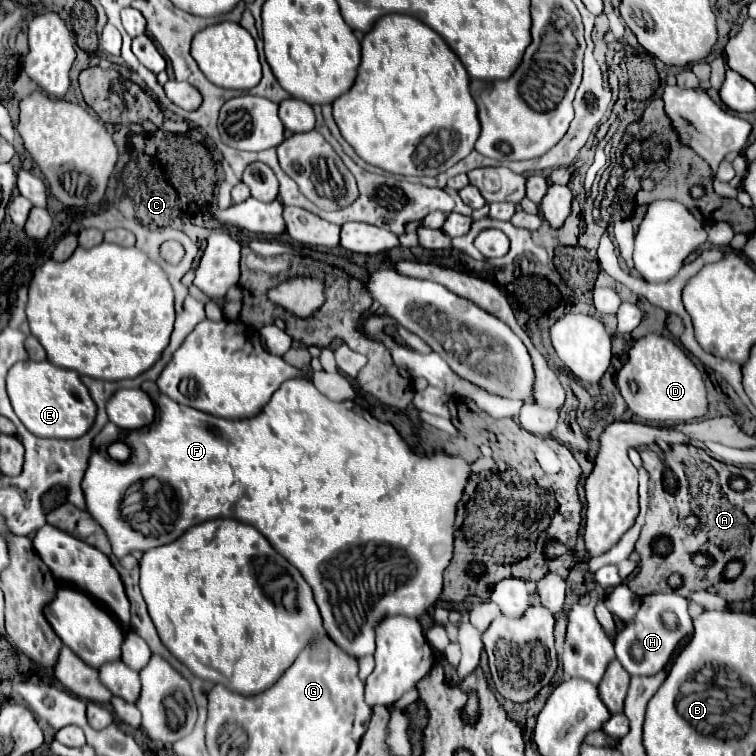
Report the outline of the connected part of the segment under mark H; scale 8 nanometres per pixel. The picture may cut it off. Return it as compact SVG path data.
M653 594L643 598L637 616L625 624L621 632L617 632L615 656L631 676L653 676L665 668L677 642L691 632L693 622L687 614L687 600L677 594Z

